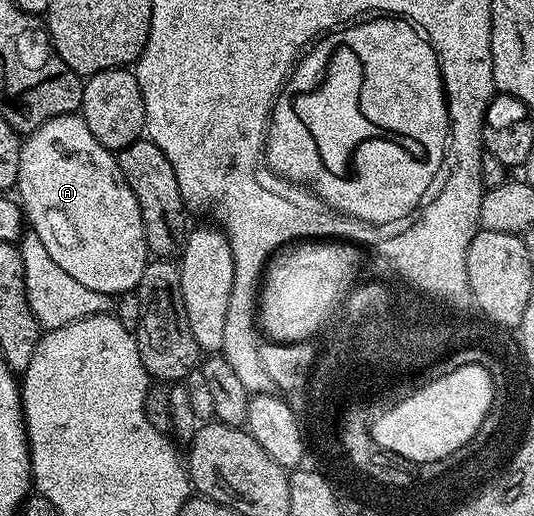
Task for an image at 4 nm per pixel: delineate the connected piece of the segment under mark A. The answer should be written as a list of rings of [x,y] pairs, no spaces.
[[[78,114],[57,116],[41,124],[35,132],[29,133],[21,141],[18,153],[20,154],[20,166],[18,167],[16,196],[21,203],[24,220],[28,225],[29,231],[30,228],[34,231],[31,233],[41,242],[44,250],[48,250],[52,262],[56,262],[56,266],[60,266],[60,270],[64,270],[64,274],[68,274],[68,278],[76,278],[76,282],[80,282],[80,286],[97,292],[103,298],[109,298],[110,295],[113,297],[115,294],[133,293],[148,263],[148,249],[146,246],[146,235],[144,234],[144,222],[140,214],[140,206],[136,202],[136,194],[132,194],[132,190],[120,170],[115,153],[105,148],[100,142],[96,142],[92,130],[88,130],[88,126],[82,120],[81,115]]]

